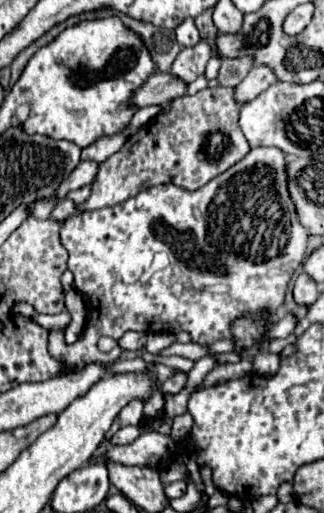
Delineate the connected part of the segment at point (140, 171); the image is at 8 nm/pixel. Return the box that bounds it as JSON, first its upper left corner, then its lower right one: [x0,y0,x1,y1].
[79,86,249,210]

